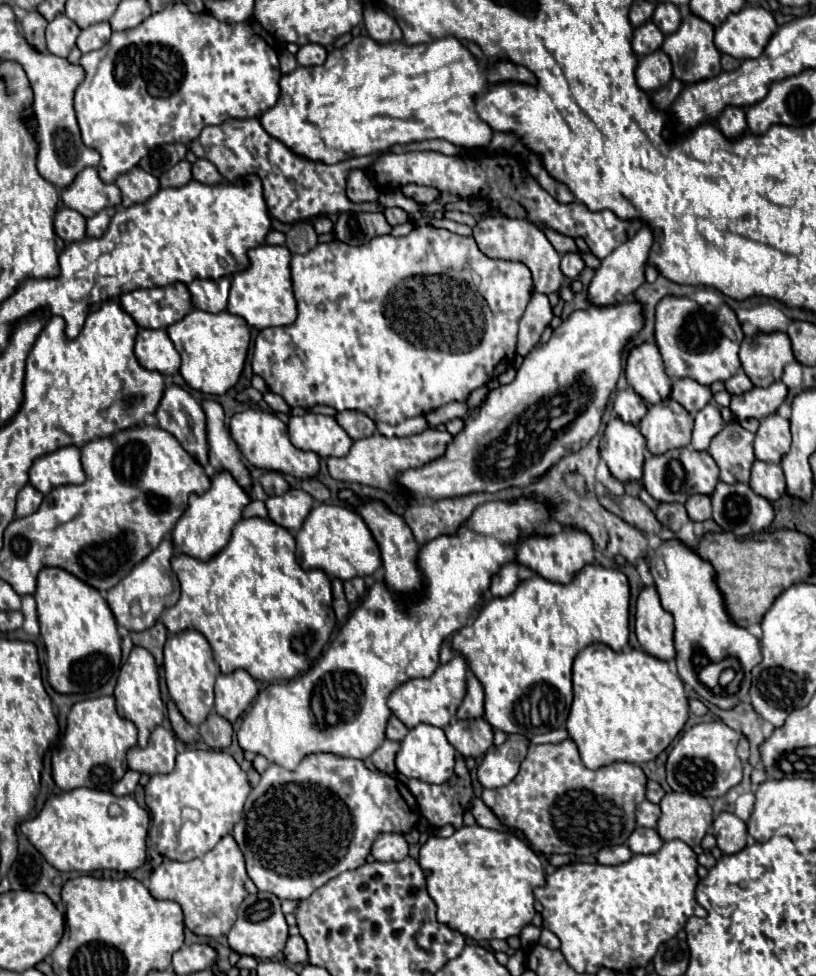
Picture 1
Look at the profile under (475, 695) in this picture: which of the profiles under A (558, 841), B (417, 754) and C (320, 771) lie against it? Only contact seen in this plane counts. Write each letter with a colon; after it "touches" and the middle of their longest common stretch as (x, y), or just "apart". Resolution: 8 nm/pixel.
A: apart
B: apart
C: apart

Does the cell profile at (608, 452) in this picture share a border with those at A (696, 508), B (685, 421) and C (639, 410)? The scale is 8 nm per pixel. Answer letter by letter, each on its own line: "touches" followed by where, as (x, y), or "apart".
A: apart
B: touches (644, 437)
C: touches (626, 422)

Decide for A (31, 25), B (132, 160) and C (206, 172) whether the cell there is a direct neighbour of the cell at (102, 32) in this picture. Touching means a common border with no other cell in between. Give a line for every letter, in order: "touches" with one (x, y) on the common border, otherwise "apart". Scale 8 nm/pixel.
A: apart
B: touches (101, 47)
C: apart

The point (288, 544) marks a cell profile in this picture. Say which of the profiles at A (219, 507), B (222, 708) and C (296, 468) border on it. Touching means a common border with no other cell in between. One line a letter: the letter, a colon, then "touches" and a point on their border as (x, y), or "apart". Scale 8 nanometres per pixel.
A: touches (216, 554)
B: touches (243, 670)
C: apart

